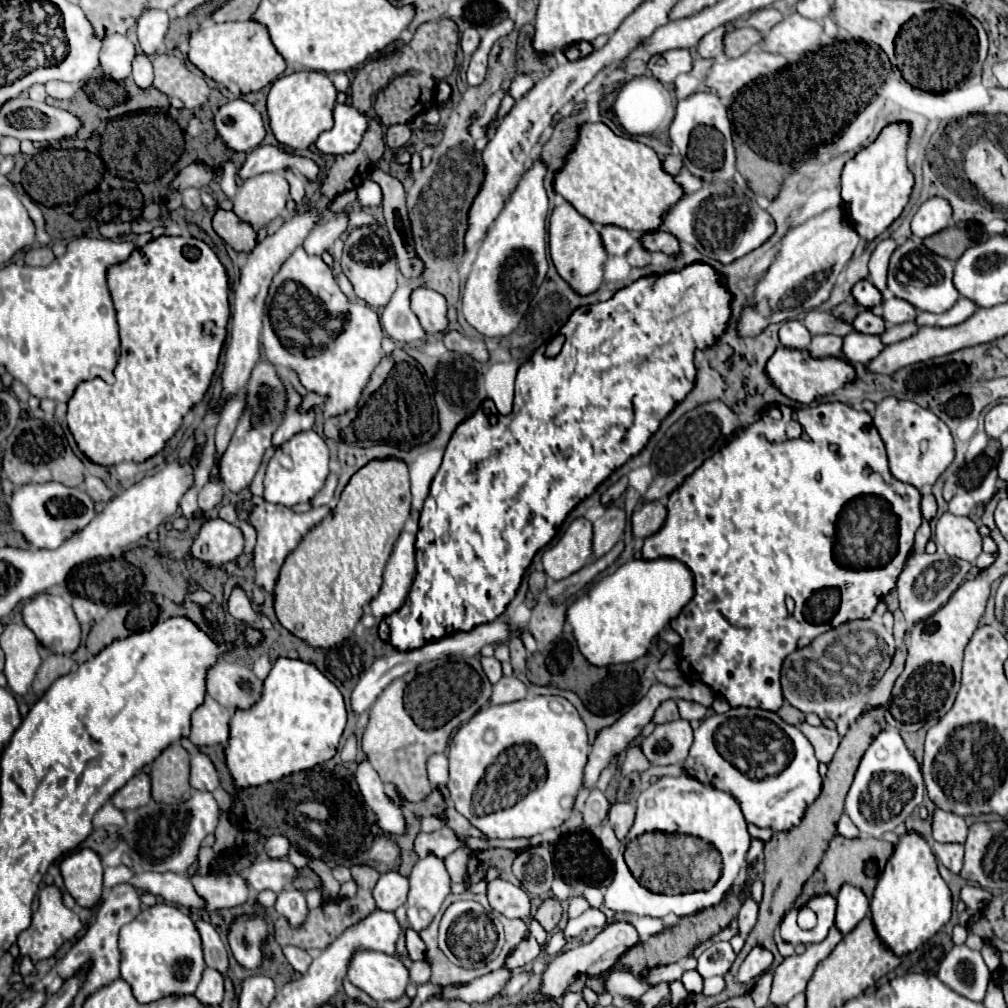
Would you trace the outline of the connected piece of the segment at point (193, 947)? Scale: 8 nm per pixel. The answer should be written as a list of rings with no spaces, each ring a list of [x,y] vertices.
[[[156,904],[142,910],[120,930],[120,976],[130,984],[138,1002],[150,1004],[166,996],[190,996],[204,974],[202,942],[192,918],[170,904]]]

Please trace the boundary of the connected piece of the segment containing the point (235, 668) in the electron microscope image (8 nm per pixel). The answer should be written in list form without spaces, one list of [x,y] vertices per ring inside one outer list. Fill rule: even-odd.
[[[220,658],[206,672],[206,692],[222,706],[248,708],[260,698],[262,680],[248,666]]]

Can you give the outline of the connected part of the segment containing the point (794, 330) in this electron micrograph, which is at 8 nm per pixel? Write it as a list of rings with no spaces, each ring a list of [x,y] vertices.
[[[788,320],[782,322],[780,328],[780,342],[786,348],[798,348],[798,350],[808,350],[810,342],[812,342],[812,334],[808,332],[808,328],[798,322],[798,320]]]

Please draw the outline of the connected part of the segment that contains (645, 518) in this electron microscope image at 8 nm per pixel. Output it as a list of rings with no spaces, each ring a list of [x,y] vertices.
[[[658,500],[654,502],[644,502],[640,508],[632,514],[632,534],[634,538],[648,538],[656,534],[664,522],[666,522],[666,506]]]

